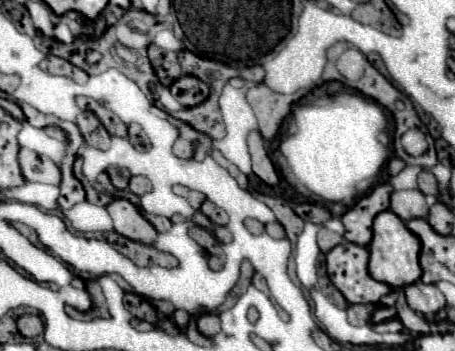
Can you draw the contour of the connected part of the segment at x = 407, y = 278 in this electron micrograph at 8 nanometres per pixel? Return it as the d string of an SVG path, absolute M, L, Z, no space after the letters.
M386 210L374 218L372 242L370 242L370 264L368 264L368 272L370 276L374 276L374 280L382 280L384 284L390 284L390 286L408 286L416 282L422 274L418 264L418 252L420 252L418 236L414 236L394 212Z

